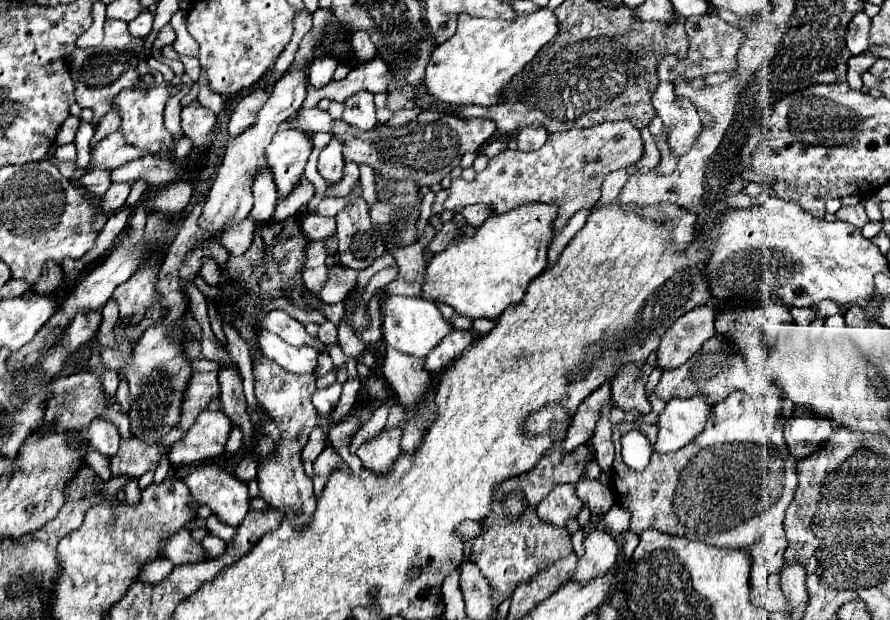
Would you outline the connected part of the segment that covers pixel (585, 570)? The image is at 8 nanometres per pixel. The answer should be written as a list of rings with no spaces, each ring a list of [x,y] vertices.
[[[591,531],[585,539],[585,555],[577,563],[577,569],[569,581],[587,583],[593,577],[605,575],[615,563],[619,555],[619,545],[615,537],[607,531]]]

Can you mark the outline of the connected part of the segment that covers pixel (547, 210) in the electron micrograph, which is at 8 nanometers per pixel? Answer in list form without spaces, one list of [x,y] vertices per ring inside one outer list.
[[[531,203],[531,205],[521,205],[503,215],[491,215],[481,227],[477,227],[477,233],[473,239],[463,237],[459,243],[453,243],[447,251],[443,251],[431,259],[427,273],[425,273],[423,297],[429,301],[447,303],[459,315],[469,317],[469,319],[501,317],[501,313],[507,307],[511,307],[523,299],[529,281],[547,267],[547,249],[555,235],[551,231],[551,225],[555,225],[555,213],[557,213],[555,205]]]

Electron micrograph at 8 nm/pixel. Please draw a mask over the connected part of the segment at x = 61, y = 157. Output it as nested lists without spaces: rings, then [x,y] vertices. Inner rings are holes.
[[[73,143],[65,144],[62,146],[58,146],[54,157],[58,161],[73,161],[75,162],[77,159],[76,147]]]

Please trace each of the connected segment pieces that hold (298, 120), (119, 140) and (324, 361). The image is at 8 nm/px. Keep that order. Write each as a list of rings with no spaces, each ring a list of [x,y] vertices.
[[[299,109],[291,121],[291,127],[303,129],[309,133],[319,133],[319,131],[329,131],[331,129],[331,115],[321,109]]]
[[[119,131],[107,135],[93,151],[91,155],[91,163],[87,167],[87,171],[93,171],[93,169],[107,169],[107,171],[113,171],[117,169],[119,165],[125,165],[127,161],[133,161],[135,157],[143,157],[147,155],[143,149],[137,149],[137,147],[131,147],[125,143],[123,135]]]
[[[328,352],[320,353],[318,357],[318,366],[317,371],[315,371],[315,375],[317,375],[317,377],[322,377],[333,368],[334,365]]]

